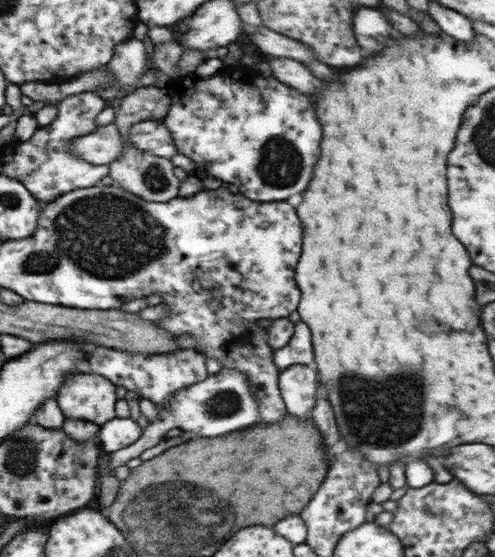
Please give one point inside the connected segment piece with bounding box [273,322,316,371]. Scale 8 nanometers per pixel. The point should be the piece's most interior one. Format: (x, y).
(300, 350)

